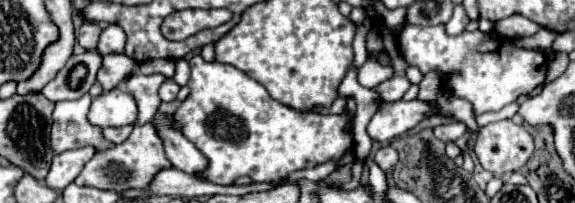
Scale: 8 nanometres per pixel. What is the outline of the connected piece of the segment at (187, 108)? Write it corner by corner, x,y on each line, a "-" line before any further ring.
194,55
190,61
190,97
178,107
174,113
176,123
186,139
190,139
208,159
208,167
200,173
200,181
210,181
218,185
232,185
238,177
248,175
254,181
278,181
288,177
292,171
300,171
306,167
316,167
328,159
340,159
350,147
352,137
344,133
344,125
348,115
316,115
302,113
288,105
278,103
268,95
268,91
246,73
232,65
224,65
218,61
204,61
202,55

